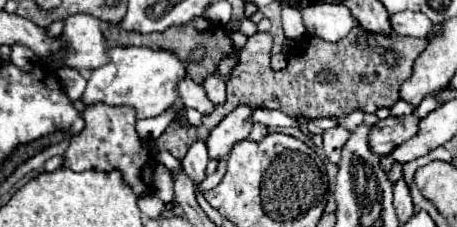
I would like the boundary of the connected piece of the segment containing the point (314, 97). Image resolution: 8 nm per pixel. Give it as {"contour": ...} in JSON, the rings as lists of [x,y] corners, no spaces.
{"contour":[[[356,26],[340,42],[326,42],[316,36],[298,40],[288,54],[288,66],[278,72],[270,66],[256,66],[256,58],[244,58],[242,48],[228,78],[228,100],[218,104],[212,114],[204,116],[200,128],[178,126],[178,122],[172,122],[160,138],[148,144],[148,150],[152,156],[166,150],[174,158],[182,160],[190,144],[206,140],[208,132],[240,104],[250,108],[276,108],[288,116],[304,116],[310,120],[338,118],[354,110],[374,114],[382,106],[390,108],[398,100],[398,86],[410,78],[414,58],[422,52],[422,46],[426,46],[426,38],[408,38],[398,34],[382,36],[364,32],[364,28]]]}

